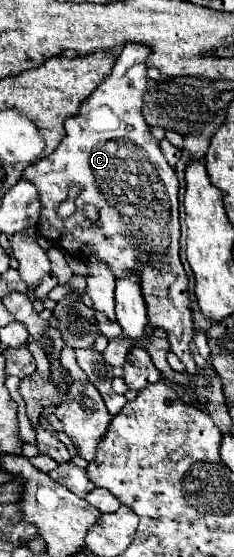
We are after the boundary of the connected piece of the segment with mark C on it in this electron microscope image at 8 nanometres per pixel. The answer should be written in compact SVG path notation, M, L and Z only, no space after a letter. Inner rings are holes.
M128 42L122 54L116 60L114 72L102 82L92 96L88 96L76 118L68 118L66 122L66 138L60 142L58 150L50 156L36 160L24 170L24 178L34 182L40 190L42 214L38 222L38 230L50 240L54 246L64 242L64 250L68 254L76 254L78 258L86 260L88 256L96 256L104 260L116 278L138 274L142 280L142 292L148 306L148 322L150 326L162 326L168 332L170 352L174 352L186 370L192 374L192 388L196 388L196 364L190 354L190 340L194 336L192 326L192 310L188 300L188 276L180 262L180 224L178 224L178 178L172 166L166 162L160 142L150 134L150 126L144 122L142 116L142 96L148 90L148 76L146 76L146 58L150 56L150 48L146 44ZM70 184L82 184L82 194L78 196L78 212L70 218L60 218L56 214L60 202L68 196ZM84 204L96 204L100 210L100 226L90 224L84 214Z

